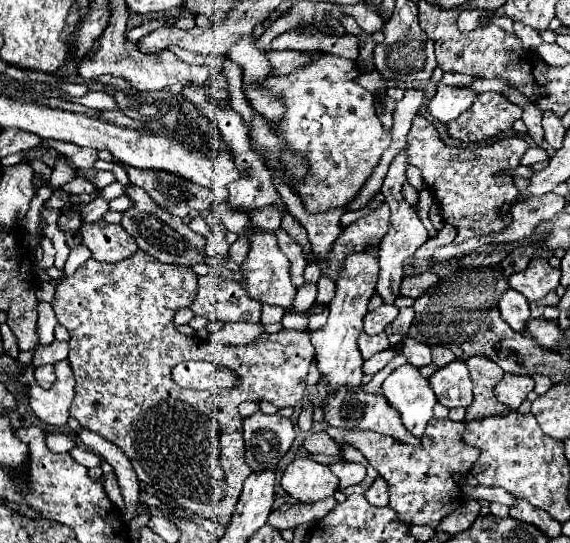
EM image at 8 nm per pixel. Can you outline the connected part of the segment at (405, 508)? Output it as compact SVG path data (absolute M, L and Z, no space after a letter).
M432 419L422 437L422 447L408 447L374 431L342 431L338 427L328 427L326 433L340 445L354 445L368 459L368 463L388 481L390 507L398 511L400 521L410 525L436 527L444 517L460 507L462 491L452 475L470 473L478 459L478 449L468 447L462 441L464 423L450 419Z

